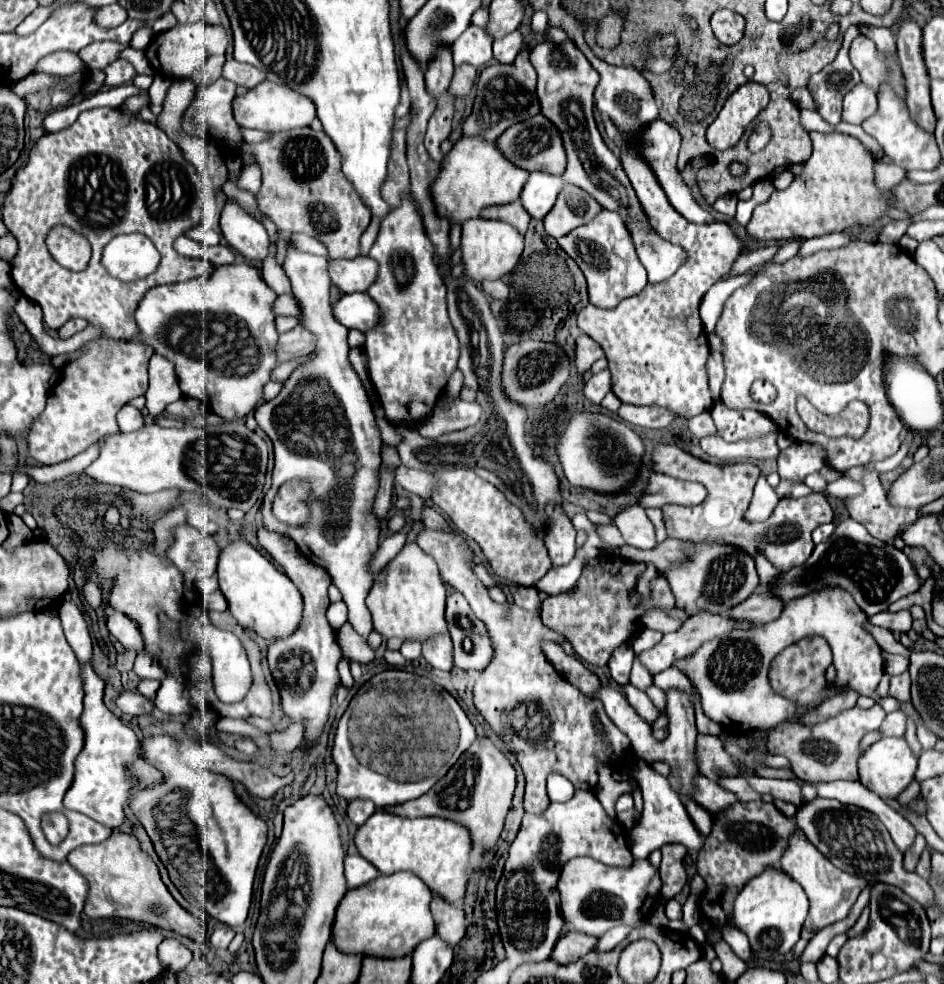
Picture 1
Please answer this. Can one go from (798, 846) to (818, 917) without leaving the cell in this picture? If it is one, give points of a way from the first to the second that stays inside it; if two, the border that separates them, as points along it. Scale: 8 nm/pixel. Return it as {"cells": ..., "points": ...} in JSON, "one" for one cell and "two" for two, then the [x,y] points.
{"cells":"one","points":[[819,910]]}

